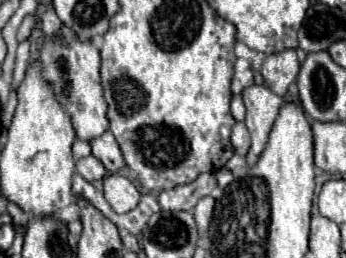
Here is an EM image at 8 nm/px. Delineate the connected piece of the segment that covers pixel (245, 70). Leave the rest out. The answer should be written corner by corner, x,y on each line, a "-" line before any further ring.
238,58
234,64
234,80
232,80
232,92
240,94
244,88
254,84
254,72
252,72
252,64
244,58

